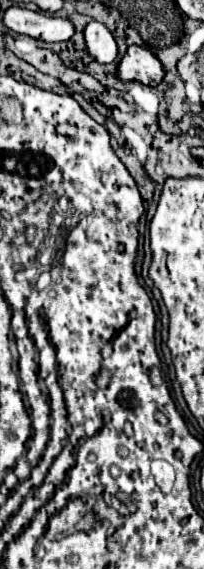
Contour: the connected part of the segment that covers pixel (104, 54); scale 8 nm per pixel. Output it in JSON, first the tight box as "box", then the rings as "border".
{"box":[85,21,119,63],"border":[[[91,21],[85,29],[85,41],[87,41],[87,51],[93,55],[99,63],[113,63],[119,47],[113,37],[113,33],[99,21]]]}

